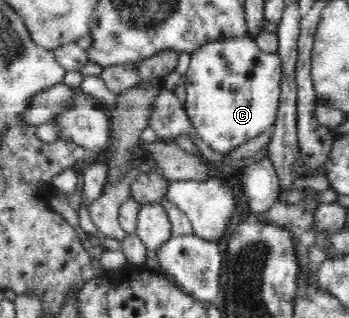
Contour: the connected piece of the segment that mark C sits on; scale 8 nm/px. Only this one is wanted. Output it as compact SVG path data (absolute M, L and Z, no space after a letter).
M247 35L229 41L211 41L190 53L190 65L185 74L185 109L196 136L217 153L227 153L246 144L271 129L280 104L282 62L276 53L263 52Z

